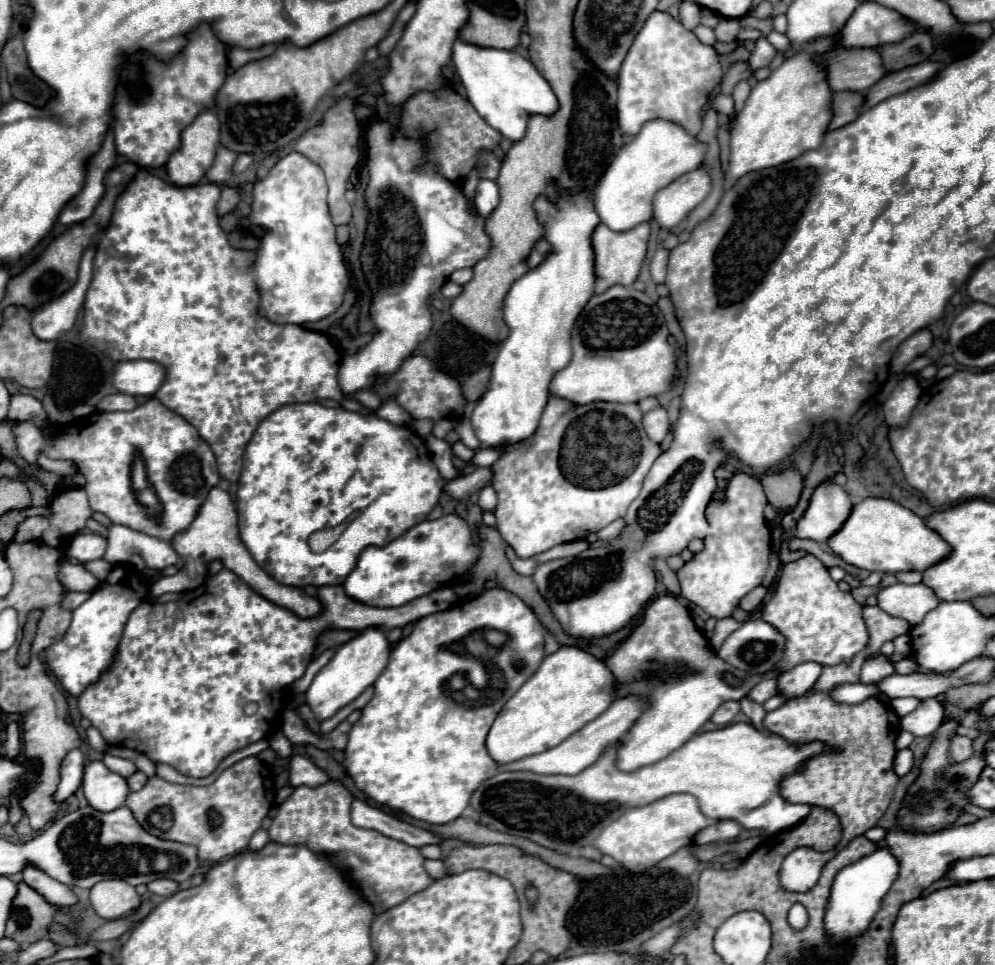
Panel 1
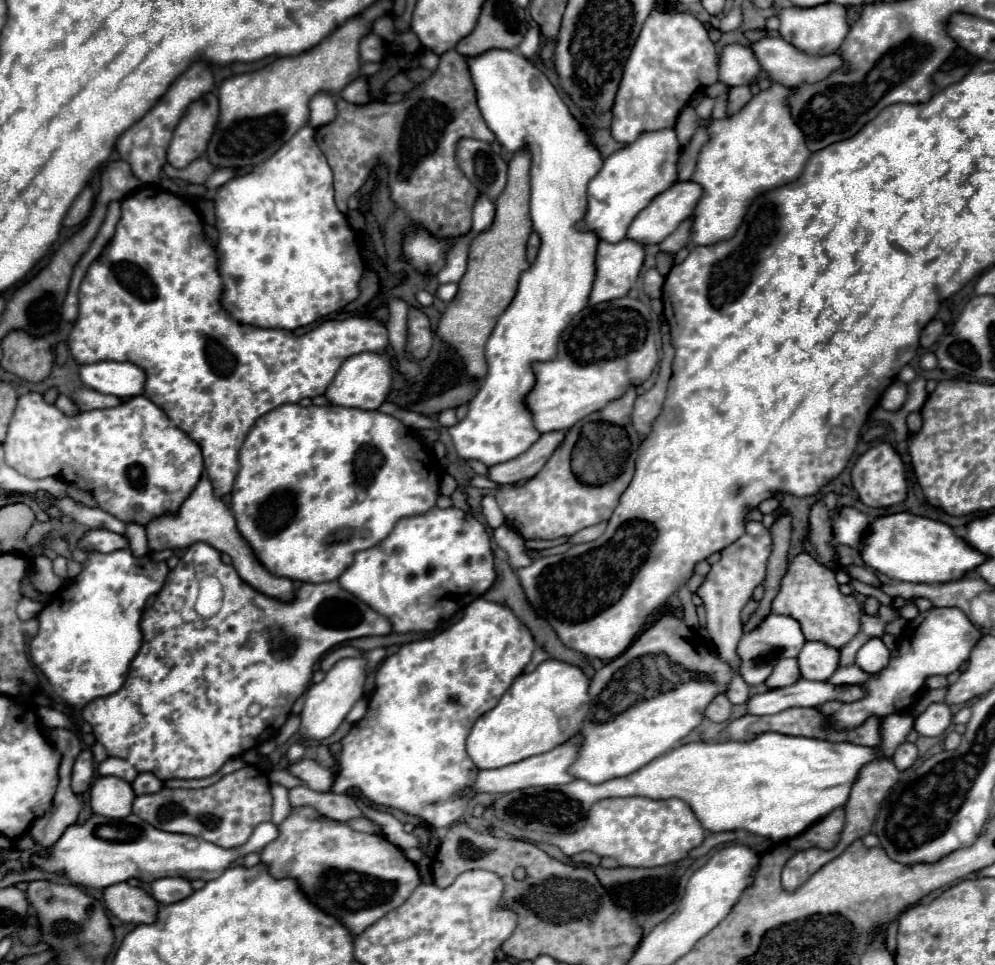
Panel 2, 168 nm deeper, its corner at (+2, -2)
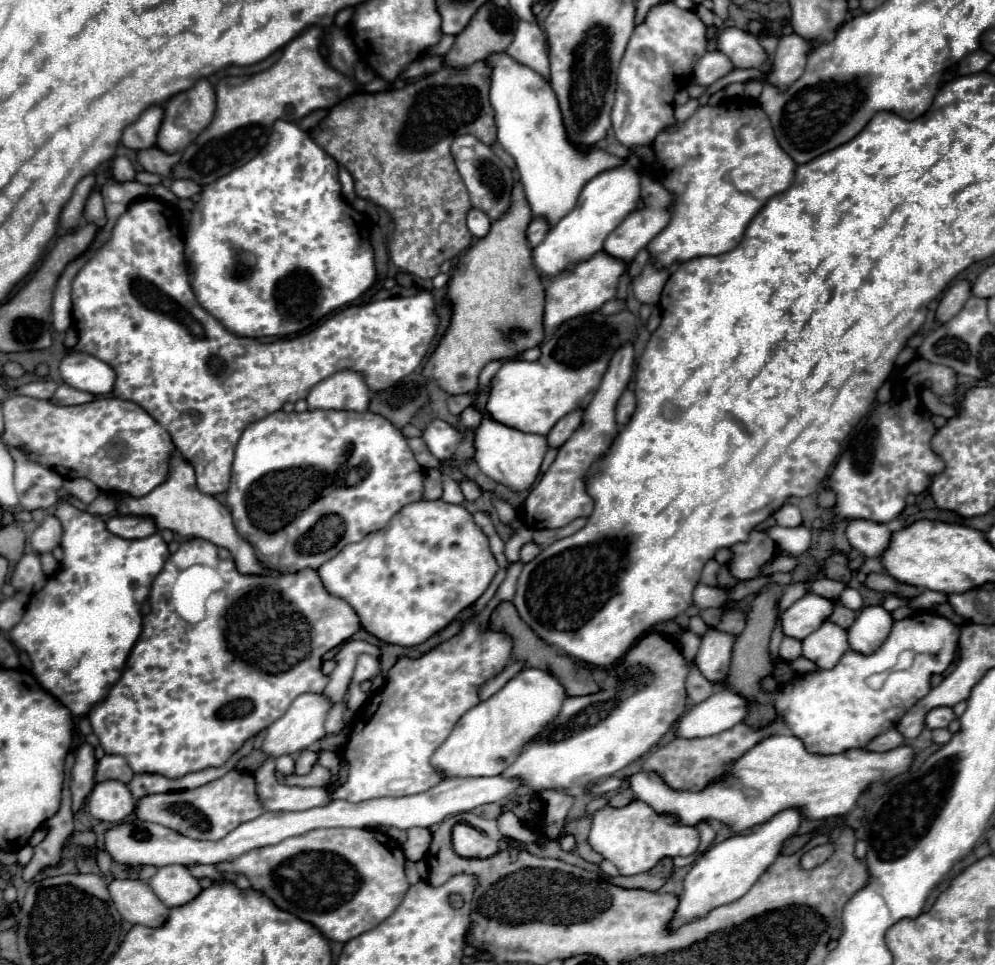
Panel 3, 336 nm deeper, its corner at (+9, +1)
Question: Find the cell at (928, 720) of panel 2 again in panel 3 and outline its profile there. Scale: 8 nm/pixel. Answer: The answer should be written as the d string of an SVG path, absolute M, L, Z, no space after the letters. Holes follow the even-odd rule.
M943 706L943 708L933 708L933 710L929 710L927 716L925 716L925 726L927 726L929 730L947 728L951 720L955 720L955 714L953 714L951 708L945 708L945 706Z

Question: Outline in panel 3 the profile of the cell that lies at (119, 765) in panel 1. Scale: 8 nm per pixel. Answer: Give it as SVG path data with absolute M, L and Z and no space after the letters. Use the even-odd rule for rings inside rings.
M105 754L99 762L97 762L97 772L95 772L95 780L103 782L103 780L119 780L119 782L129 782L133 778L133 770L129 768L129 764L125 762L125 758L121 756L109 756Z

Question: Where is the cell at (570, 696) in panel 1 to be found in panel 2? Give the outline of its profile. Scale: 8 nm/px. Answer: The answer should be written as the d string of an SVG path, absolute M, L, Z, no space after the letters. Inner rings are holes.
M546 659L540 663L532 673L522 673L516 677L516 681L510 685L510 689L502 695L498 705L484 715L476 719L472 725L472 731L466 739L466 753L474 761L478 769L498 769L512 763L518 763L522 759L528 759L532 755L546 753L548 749L554 749L572 737L576 733L576 725L580 725L580 717L588 713L588 677L580 673L574 665Z

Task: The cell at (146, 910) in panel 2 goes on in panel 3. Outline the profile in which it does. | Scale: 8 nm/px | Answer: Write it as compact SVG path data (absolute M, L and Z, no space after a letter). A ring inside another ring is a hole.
M113 880L109 894L123 920L143 926L163 926L169 908L153 894L147 882L141 880Z

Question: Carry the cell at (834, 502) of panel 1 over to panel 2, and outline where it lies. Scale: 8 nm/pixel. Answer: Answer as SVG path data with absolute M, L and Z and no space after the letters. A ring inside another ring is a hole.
M840 507L834 513L834 541L858 547L870 529L870 519L854 507Z

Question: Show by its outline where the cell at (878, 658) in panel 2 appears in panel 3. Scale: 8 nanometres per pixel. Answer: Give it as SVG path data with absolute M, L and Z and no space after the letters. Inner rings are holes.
M883 606L863 608L853 626L847 630L849 646L861 654L873 654L889 636L891 626L891 614L883 610Z

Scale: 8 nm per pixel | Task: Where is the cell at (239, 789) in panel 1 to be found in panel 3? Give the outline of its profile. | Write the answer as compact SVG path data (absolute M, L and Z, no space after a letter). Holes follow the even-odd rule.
M229 770L223 778L199 786L195 790L149 794L139 798L135 806L135 816L143 822L167 826L171 830L181 832L183 836L197 840L221 840L233 828L261 816L263 812L265 808L261 806L261 802L257 802L255 778L251 772L245 770Z

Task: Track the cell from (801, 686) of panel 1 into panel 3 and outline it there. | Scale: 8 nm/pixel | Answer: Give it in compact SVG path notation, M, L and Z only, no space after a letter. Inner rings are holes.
M823 622L813 634L803 640L803 658L817 664L817 668L833 668L847 652L847 630L833 622Z

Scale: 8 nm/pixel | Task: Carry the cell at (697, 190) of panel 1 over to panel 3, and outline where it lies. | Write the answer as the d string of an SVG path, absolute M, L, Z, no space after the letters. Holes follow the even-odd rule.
M643 176L641 178L641 200L643 206L633 210L623 222L621 226L617 226L605 240L603 250L619 260L631 262L635 258L635 254L641 248L647 248L647 244L669 224L669 202L673 202L673 194L669 194L669 190L665 190L665 186L661 186L659 180L653 180L651 176Z

